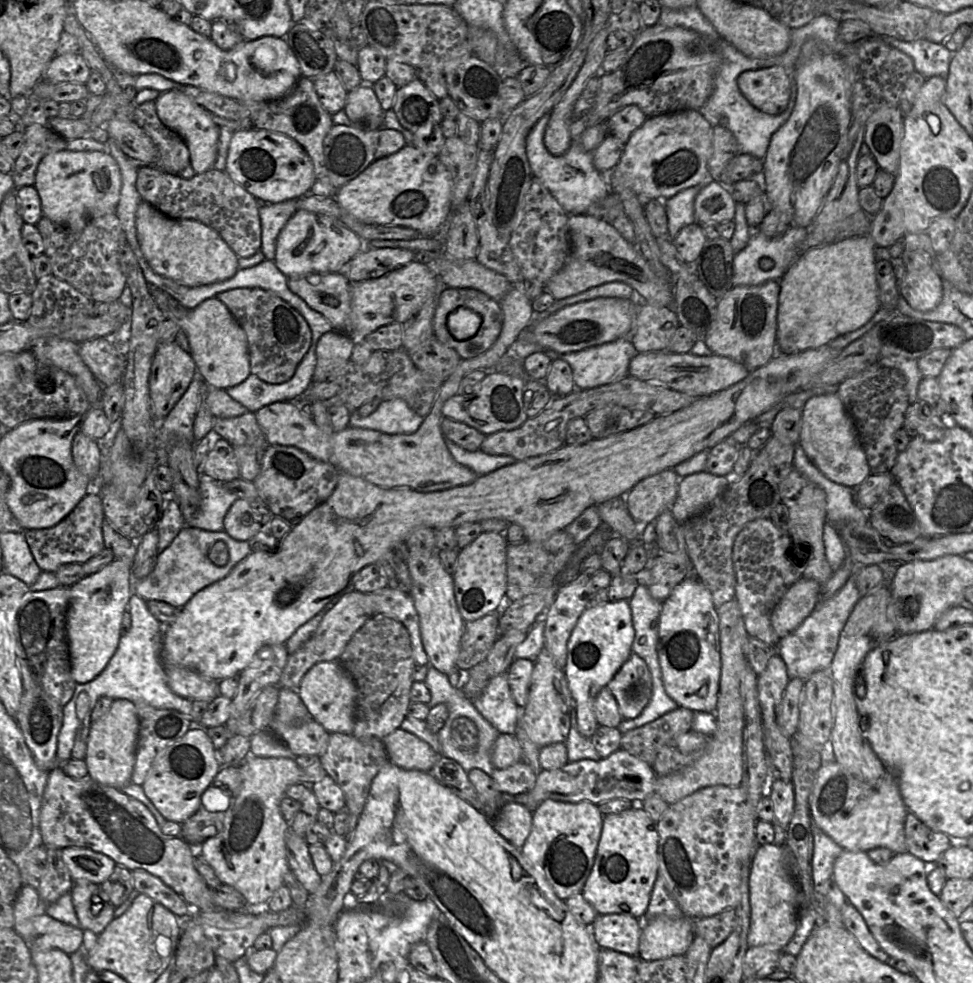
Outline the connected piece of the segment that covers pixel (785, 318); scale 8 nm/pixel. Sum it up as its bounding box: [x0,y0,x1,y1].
[776,235,880,354]

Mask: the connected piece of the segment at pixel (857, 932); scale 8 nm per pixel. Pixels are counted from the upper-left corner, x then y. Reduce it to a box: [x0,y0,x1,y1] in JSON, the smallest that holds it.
[839,902,890,963]

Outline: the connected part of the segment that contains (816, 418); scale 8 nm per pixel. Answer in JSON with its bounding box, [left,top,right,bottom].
[798,392,871,489]

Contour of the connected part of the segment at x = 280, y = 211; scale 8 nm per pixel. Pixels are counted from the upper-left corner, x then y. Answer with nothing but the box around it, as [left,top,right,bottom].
[259,199,297,261]

